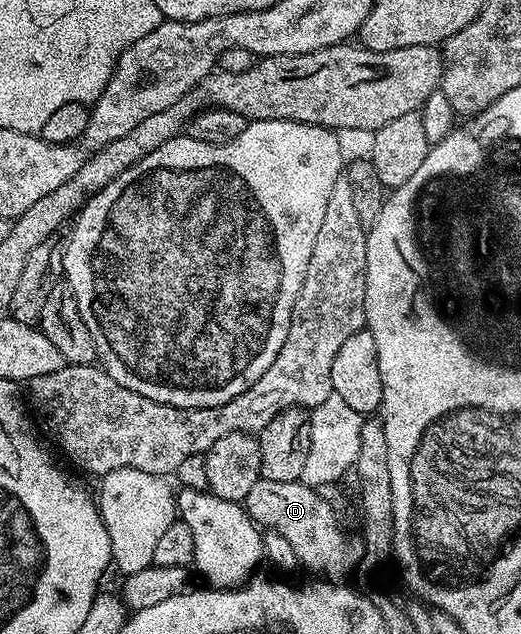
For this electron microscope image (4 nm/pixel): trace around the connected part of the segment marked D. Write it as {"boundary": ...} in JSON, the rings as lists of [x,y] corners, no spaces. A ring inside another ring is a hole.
{"boundary":[[[260,477],[257,485],[249,489],[245,506],[248,515],[260,528],[281,533],[289,541],[293,553],[297,553],[300,564],[311,571],[320,571],[323,577],[347,575],[351,567],[359,567],[363,548],[358,538],[347,540],[335,511],[327,499],[322,499],[320,492],[305,484],[289,481],[269,481]]]}

